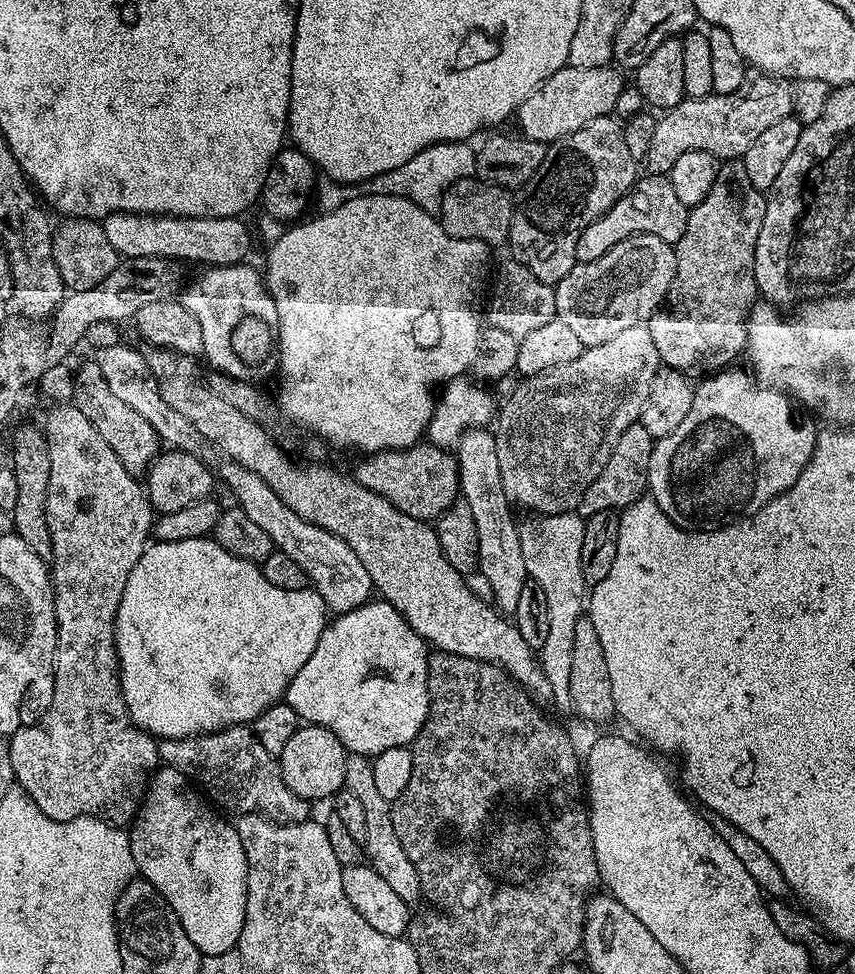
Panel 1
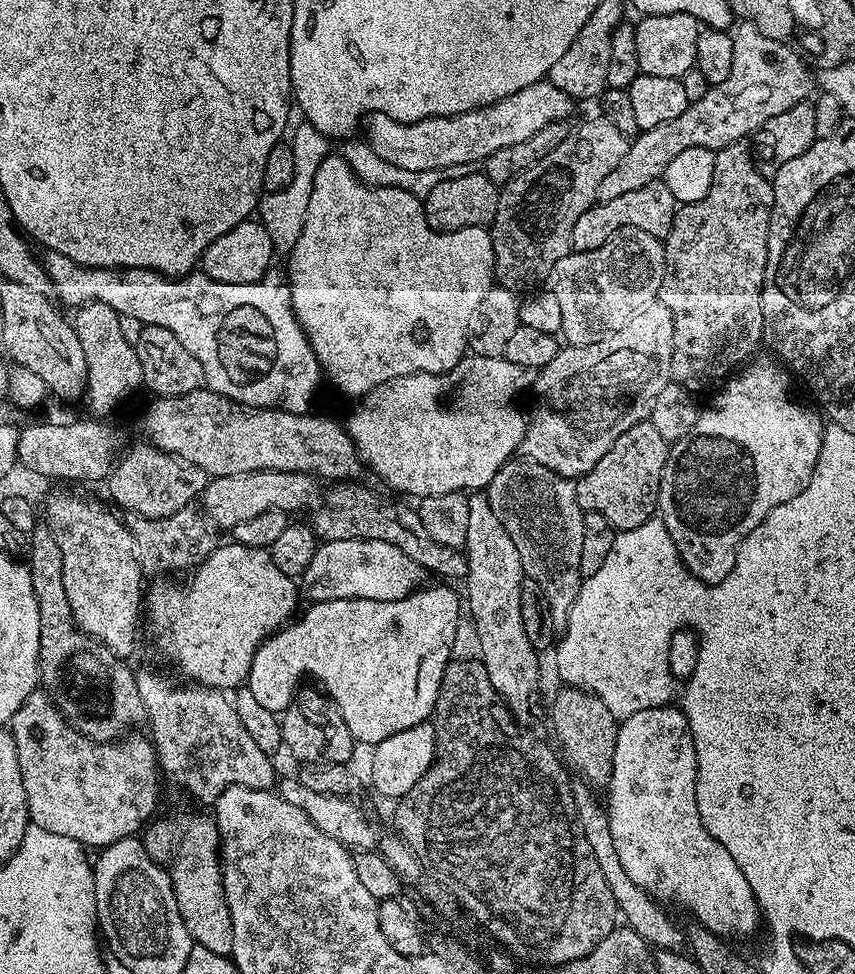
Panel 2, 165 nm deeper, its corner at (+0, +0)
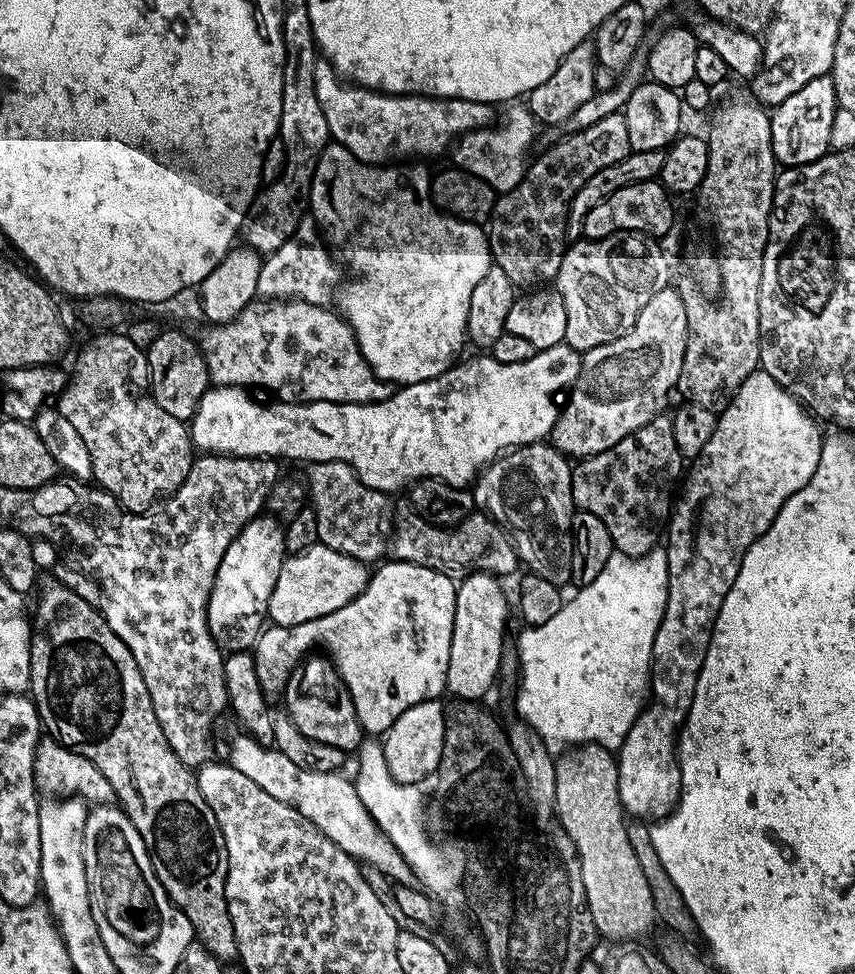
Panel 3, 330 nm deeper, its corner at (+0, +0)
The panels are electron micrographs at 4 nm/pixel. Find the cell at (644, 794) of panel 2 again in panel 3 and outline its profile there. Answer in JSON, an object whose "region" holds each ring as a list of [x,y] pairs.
{"region":[[[757,370],[750,374],[750,378],[746,378],[746,382],[738,391],[736,391],[736,395],[733,396],[732,401],[730,401],[719,415],[717,415],[716,429],[714,430],[714,434],[710,434],[710,442],[706,442],[706,446],[702,446],[700,455],[691,461],[690,467],[687,469],[686,479],[679,489],[678,499],[674,504],[674,511],[666,525],[668,605],[664,611],[662,622],[654,632],[652,646],[652,682],[650,685],[650,696],[652,701],[645,707],[644,711],[641,712],[640,716],[634,722],[634,726],[630,726],[630,730],[624,739],[624,745],[618,749],[618,790],[620,791],[620,797],[622,798],[622,806],[629,817],[648,818],[644,816],[652,816],[651,818],[663,818],[676,807],[676,802],[680,798],[680,758],[676,754],[678,733],[680,725],[683,724],[685,718],[688,717],[688,711],[693,703],[692,699],[696,693],[698,674],[706,662],[706,650],[710,646],[710,638],[712,637],[712,629],[716,626],[718,610],[726,598],[728,585],[734,582],[737,568],[742,566],[742,558],[744,557],[745,552],[749,551],[752,545],[757,543],[760,537],[764,535],[764,531],[772,525],[774,518],[776,517],[776,512],[782,510],[784,503],[786,503],[795,492],[802,490],[802,486],[806,486],[806,482],[810,482],[814,470],[818,470],[818,458],[822,458],[822,446],[824,445],[824,436],[822,435],[822,431],[820,432],[819,426],[821,427],[817,417],[813,415],[811,411],[806,410],[805,405],[801,404],[788,389],[777,384],[774,378],[770,378],[770,374],[766,374],[762,370]]]}

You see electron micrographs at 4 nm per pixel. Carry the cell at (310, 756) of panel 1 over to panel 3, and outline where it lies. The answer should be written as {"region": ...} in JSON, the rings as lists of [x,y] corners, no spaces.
{"region":[[[309,655],[299,665],[283,690],[283,700],[283,707],[294,726],[298,726],[306,738],[314,738],[314,742],[326,742],[326,746],[334,746],[345,754],[352,754],[366,739],[364,727],[358,722],[358,714],[350,698],[350,690],[327,655]]]}

